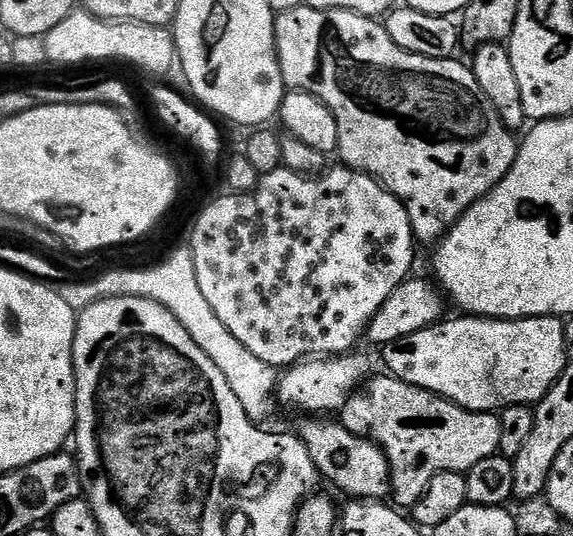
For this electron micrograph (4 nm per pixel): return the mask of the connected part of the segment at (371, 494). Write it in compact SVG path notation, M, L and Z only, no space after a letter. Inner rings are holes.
M307 416L296 428L296 436L308 449L308 455L312 455L319 474L340 492L347 493L347 498L378 501L391 492L389 463L383 450L372 441L352 435L337 420Z

